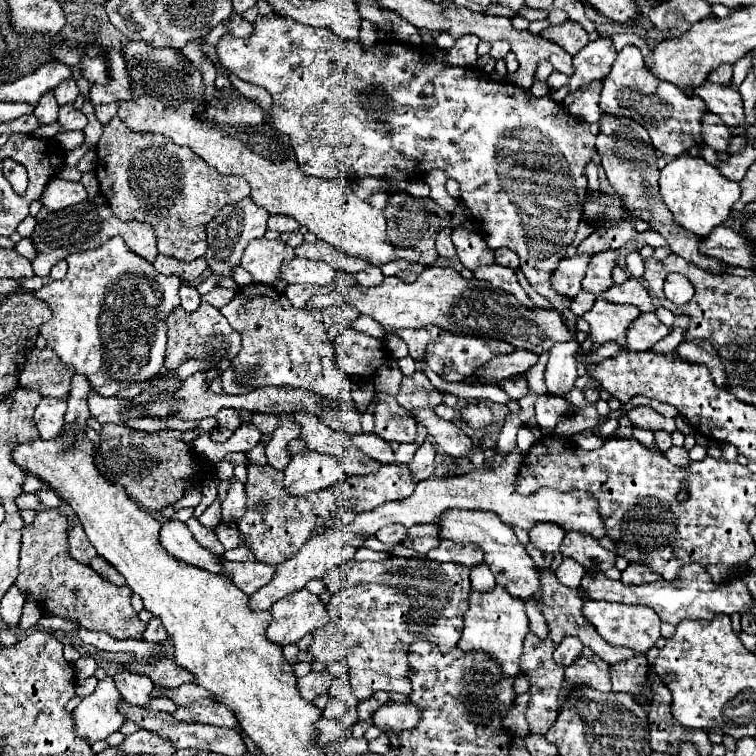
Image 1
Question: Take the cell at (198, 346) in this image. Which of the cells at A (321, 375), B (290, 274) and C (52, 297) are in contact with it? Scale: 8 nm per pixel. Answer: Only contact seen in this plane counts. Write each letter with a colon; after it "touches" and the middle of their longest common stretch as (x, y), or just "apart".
A: touches (236, 332)
B: apart
C: touches (167, 337)

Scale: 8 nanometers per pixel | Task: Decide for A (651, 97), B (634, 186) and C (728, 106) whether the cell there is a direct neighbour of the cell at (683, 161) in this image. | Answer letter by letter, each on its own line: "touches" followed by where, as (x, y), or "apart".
A: touches (676, 156)
B: touches (672, 213)
C: apart

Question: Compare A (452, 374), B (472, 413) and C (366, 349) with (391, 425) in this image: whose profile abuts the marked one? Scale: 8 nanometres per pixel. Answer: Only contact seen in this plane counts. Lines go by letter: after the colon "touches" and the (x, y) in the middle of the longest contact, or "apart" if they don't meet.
A: apart
B: apart
C: apart

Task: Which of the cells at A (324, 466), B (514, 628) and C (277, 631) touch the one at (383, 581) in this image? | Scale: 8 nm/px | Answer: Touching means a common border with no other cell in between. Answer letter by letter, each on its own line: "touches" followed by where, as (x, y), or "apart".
A: apart
B: touches (463, 619)
C: touches (326, 623)

